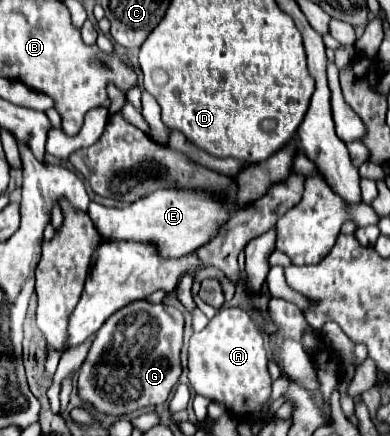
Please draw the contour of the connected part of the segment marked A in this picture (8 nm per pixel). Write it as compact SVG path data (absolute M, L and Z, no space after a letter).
M222 307L200 333L192 335L190 351L188 351L188 369L190 369L188 379L192 389L208 399L224 401L234 417L244 417L254 411L260 411L262 403L268 401L270 397L272 379L268 373L268 347L264 347L264 339L260 331L254 327L248 313L240 307Z

